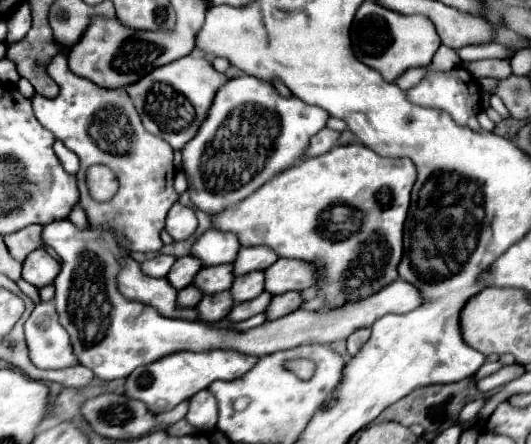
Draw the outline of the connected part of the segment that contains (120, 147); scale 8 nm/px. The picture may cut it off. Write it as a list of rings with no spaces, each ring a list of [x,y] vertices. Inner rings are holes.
[[[64,53],[52,57],[52,61],[46,65],[46,73],[56,81],[60,93],[54,99],[34,95],[34,115],[48,131],[54,133],[56,139],[60,139],[70,151],[78,155],[80,169],[76,173],[76,181],[80,189],[80,205],[86,211],[88,221],[116,235],[116,241],[126,251],[160,251],[164,245],[160,231],[164,229],[166,213],[178,201],[178,195],[172,187],[172,147],[142,127],[140,115],[136,113],[134,103],[124,89],[98,89],[88,79],[74,75],[68,69]],[[90,165],[106,165],[116,173],[120,189],[114,199],[98,203],[90,197],[84,181],[84,171]]]

